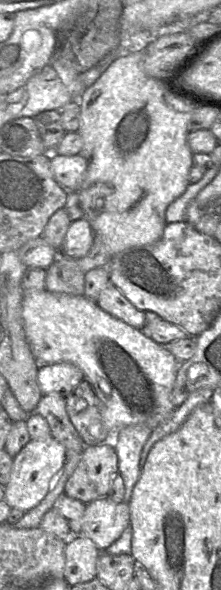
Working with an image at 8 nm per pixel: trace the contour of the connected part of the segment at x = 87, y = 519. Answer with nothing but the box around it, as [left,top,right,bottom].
[81,496,129,551]

